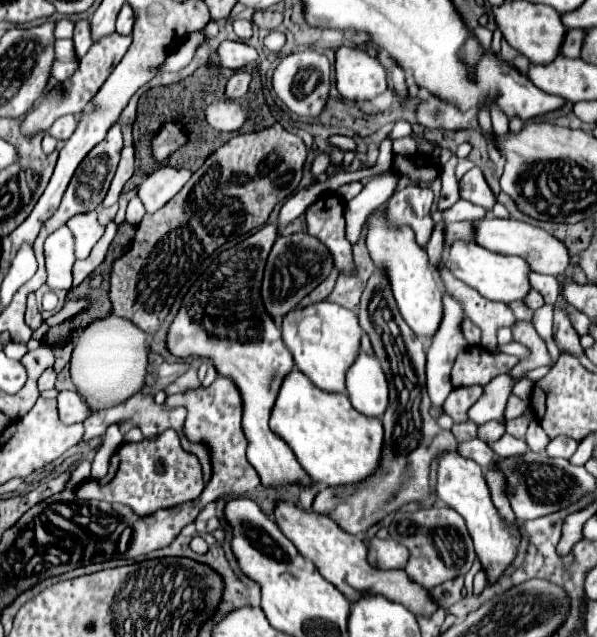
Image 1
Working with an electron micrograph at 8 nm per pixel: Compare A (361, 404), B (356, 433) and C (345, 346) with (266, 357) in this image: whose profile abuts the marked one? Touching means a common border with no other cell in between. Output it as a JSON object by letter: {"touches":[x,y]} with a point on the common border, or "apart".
{"A":"apart","B":{"touches":[280,437]},"C":{"touches":[285,345]}}

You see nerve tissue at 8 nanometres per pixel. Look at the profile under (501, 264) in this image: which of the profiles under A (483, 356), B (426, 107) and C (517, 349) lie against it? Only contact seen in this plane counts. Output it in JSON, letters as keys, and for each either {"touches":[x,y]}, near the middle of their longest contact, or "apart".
{"A":"apart","B":"apart","C":"apart"}

